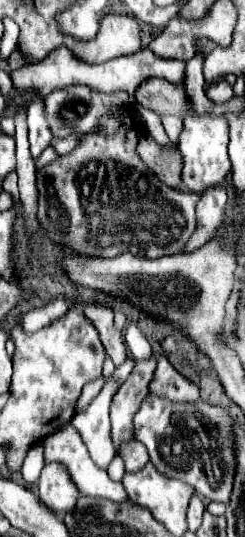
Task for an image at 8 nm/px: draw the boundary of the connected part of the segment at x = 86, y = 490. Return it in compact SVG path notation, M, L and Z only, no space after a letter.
M62 427L62 431L56 431L54 435L46 437L44 439L44 465L48 463L60 463L68 469L68 475L70 479L74 481L76 489L80 491L80 495L88 495L88 497L100 497L100 499L110 499L110 501L126 501L128 495L126 495L126 489L122 487L122 483L116 483L108 477L108 473L104 469L98 469L94 465L94 461L90 459L88 455L88 449L80 437L80 433L72 427Z

